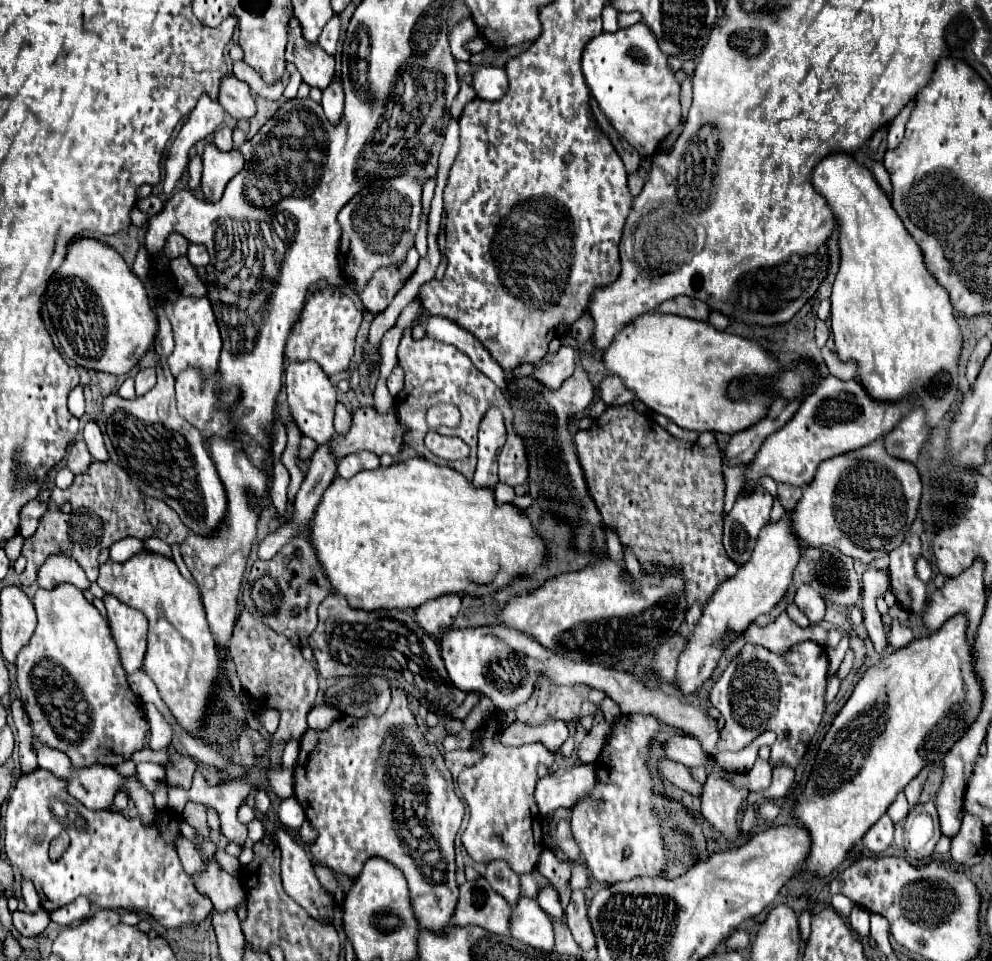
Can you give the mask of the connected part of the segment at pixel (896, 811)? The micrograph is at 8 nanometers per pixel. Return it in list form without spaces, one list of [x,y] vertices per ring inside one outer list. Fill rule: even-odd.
[[[898,794],[896,800],[888,808],[888,816],[890,816],[890,820],[894,820],[898,824],[904,820],[904,812],[908,812],[908,802],[906,802],[904,794]]]

